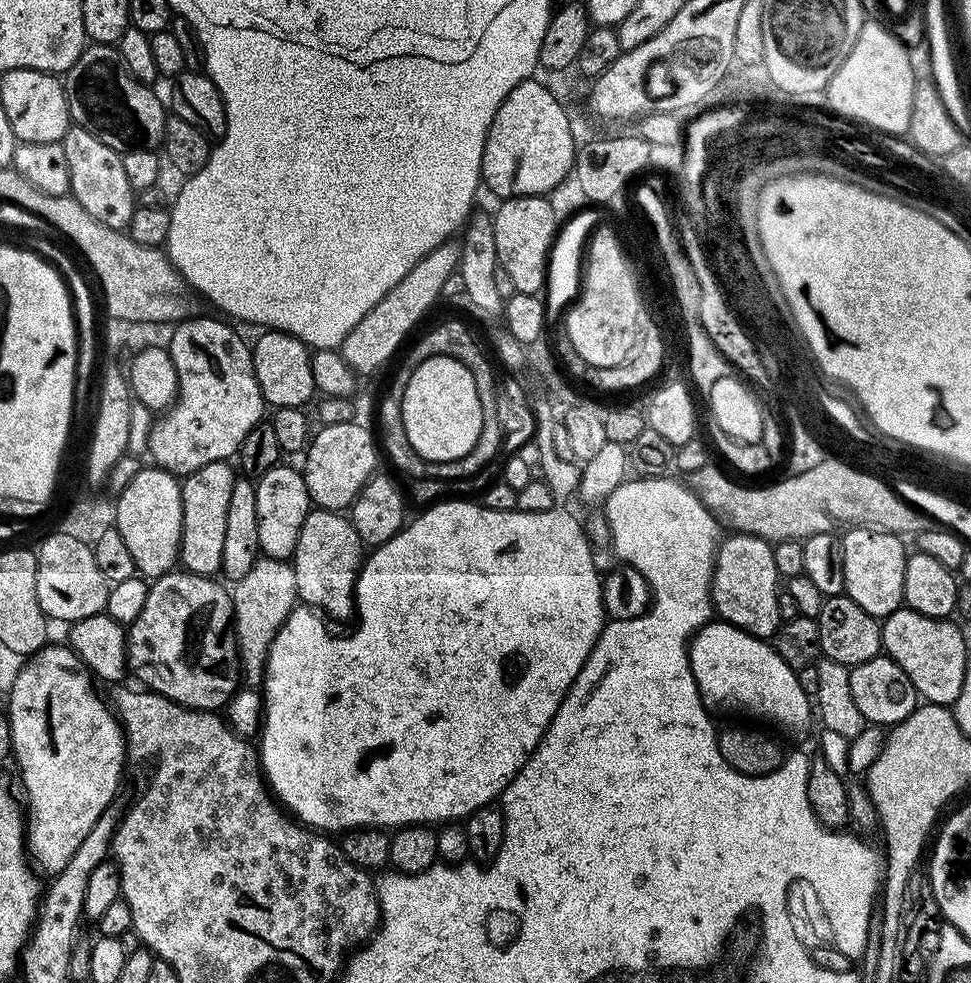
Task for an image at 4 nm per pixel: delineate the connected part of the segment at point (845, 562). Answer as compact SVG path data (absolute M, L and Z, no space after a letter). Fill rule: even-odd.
M851 528L843 533L840 545L842 567L846 570L844 590L866 614L883 618L894 614L904 604L906 562L910 555L904 544L905 541L893 532L881 532L878 528Z

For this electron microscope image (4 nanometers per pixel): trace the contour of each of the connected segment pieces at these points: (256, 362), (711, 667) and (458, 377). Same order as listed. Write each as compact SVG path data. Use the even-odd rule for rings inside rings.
M265 330L262 338L251 345L252 365L262 390L265 405L277 408L304 408L313 403L312 395L317 395L314 375L311 369L312 352L307 344L289 332Z
M709 622L701 626L695 636L692 637L688 646L688 657L690 658L690 670L694 674L694 682L700 691L700 697L705 708L715 710L721 708L724 712L745 712L748 716L757 716L760 720L769 720L772 724L784 728L784 732L788 736L804 736L812 728L812 718L814 722L814 704L810 697L806 694L806 690L802 690L802 682L798 682L796 677L797 669L786 666L786 662L782 662L780 655L772 649L771 643L767 639L759 636L751 636L748 632L743 632L741 628L735 628L732 624L723 622Z
M431 356L410 374L406 382L406 390L400 399L400 422L408 439L408 448L423 460L433 460L436 464L457 460L471 452L474 442L478 442L484 413L480 405L480 388L464 362L455 356Z

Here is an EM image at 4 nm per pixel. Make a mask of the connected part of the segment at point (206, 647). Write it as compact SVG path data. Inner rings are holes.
M187 570L166 572L149 583L142 614L126 628L128 670L144 683L141 685L147 691L158 692L183 708L196 708L199 712L216 712L232 701L232 696L241 687L242 671L232 614L232 593L223 586L219 579Z

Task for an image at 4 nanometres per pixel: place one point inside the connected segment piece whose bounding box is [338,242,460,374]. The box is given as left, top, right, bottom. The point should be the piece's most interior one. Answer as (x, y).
(381, 333)

